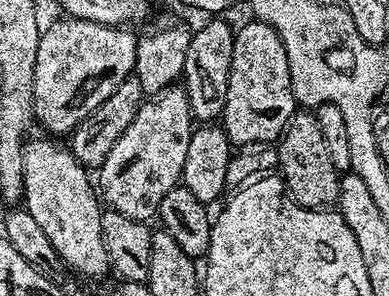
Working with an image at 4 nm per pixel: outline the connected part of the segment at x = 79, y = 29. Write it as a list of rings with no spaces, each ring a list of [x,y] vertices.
[[[64,16],[61,19],[53,26],[43,27],[32,85],[35,121],[40,121],[52,136],[71,135],[75,126],[82,124],[136,69],[137,35],[131,34],[131,29],[81,18]]]

